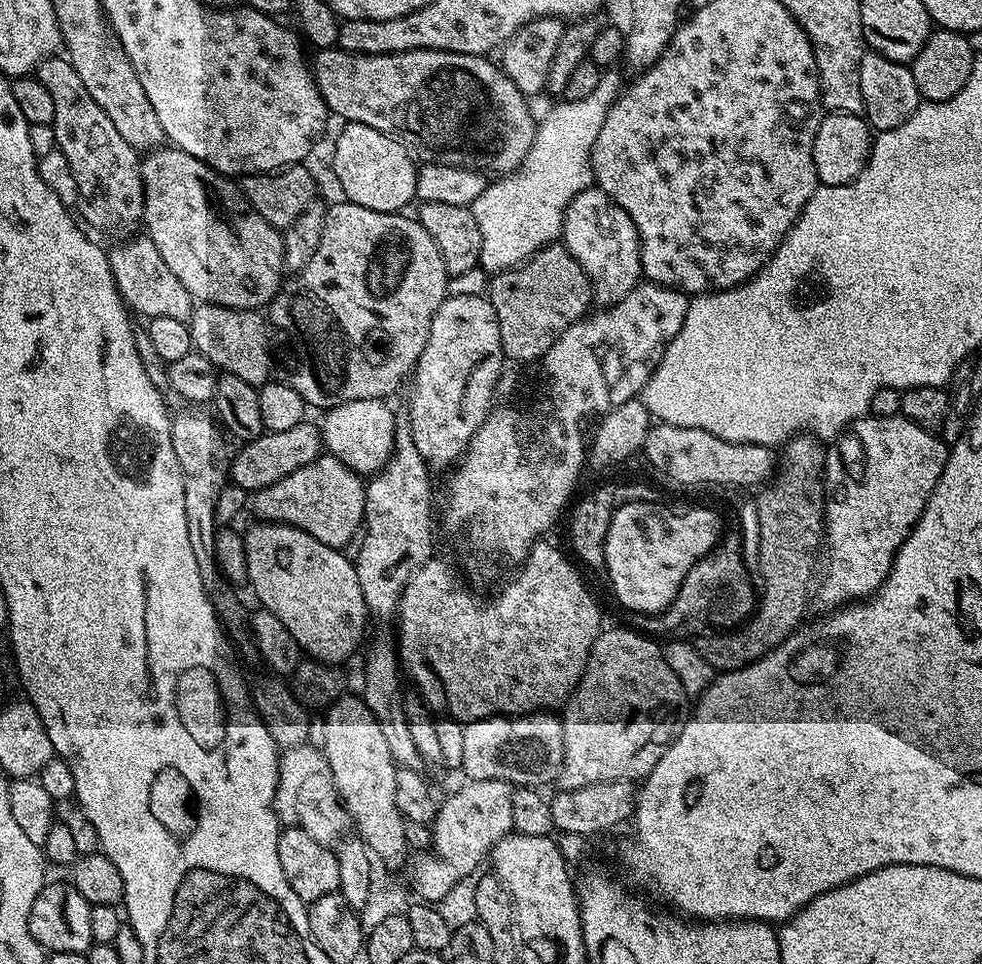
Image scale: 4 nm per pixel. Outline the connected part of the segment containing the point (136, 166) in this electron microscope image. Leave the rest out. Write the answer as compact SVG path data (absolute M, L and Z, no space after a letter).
M63 55L49 56L34 70L34 75L38 82L42 82L42 86L46 86L54 101L54 122L51 126L56 135L56 147L66 154L70 171L78 182L75 207L80 208L79 219L89 229L97 228L100 232L116 236L112 238L131 237L141 227L144 218L144 183L140 173L141 157L137 149L132 148L130 142L122 138L122 134L118 134L114 122L106 118L106 110L102 110L102 106L90 98L86 86L82 86L82 78L78 78L78 70L74 70L74 66Z

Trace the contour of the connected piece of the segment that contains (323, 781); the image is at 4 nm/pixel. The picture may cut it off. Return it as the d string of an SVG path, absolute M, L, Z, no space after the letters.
M299 744L297 748L287 749L280 758L280 777L276 783L276 816L281 825L306 830L310 838L329 846L336 846L345 839L344 831L350 828L350 817L343 802L340 801L338 790L334 786L334 774L330 774L330 766L326 762L323 751L314 749L306 744Z

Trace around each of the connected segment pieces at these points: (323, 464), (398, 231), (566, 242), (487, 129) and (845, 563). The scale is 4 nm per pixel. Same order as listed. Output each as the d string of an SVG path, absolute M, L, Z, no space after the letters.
M321 454L314 462L286 474L278 482L261 488L250 500L250 508L264 522L289 524L331 548L347 549L364 522L365 481L338 458Z
M339 202L333 208L329 207L324 214L324 229L322 230L322 242L318 242L318 250L314 250L314 258L306 262L302 271L295 273L277 292L270 305L270 320L276 324L292 339L296 347L296 373L290 377L290 383L298 394L302 394L305 405L312 404L319 410L336 408L339 404L358 402L366 398L383 400L391 397L391 392L413 375L418 358L426 346L426 338L430 338L430 322L434 322L434 314L438 314L438 306L442 306L444 297L448 295L449 274L446 270L446 262L430 234L421 226L419 219L412 220L408 214L400 212L379 212L378 210L366 210L366 206L358 206L347 202Z
M598 187L587 188L572 200L564 215L562 243L566 251L586 270L592 283L595 303L601 309L622 302L630 290L642 282L644 267L640 261L640 235L626 210L618 206Z
M339 46L335 48L321 48L315 53L310 67L313 76L316 77L316 85L326 102L329 113L333 117L341 116L341 121L349 124L361 124L362 126L374 126L374 130L382 130L382 134L395 136L401 144L407 146L421 161L433 164L449 164L459 168L475 168L476 171L485 174L495 174L497 177L508 175L510 172L517 172L526 158L530 154L530 146L534 142L536 133L537 117L532 117L532 112L528 109L529 101L510 82L510 78L500 67L499 63L493 62L488 56L471 56L470 54L458 54L457 52L439 52L431 48L430 50L410 50L409 52L391 52L390 54L354 54L347 52Z
M902 415L861 416L836 437L827 449L822 477L826 489L824 517L828 565L825 568L823 565L814 592L815 603L820 603L824 610L835 610L871 596L882 586L902 542L924 513L926 502L946 466L949 451L949 445L937 433L922 430L922 426Z

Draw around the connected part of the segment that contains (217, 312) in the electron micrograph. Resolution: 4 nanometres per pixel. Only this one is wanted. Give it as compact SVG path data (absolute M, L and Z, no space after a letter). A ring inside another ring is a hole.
M200 302L193 307L192 318L187 325L192 335L193 349L210 358L221 373L242 378L242 382L257 386L269 383L271 376L268 375L272 372L272 352L268 349L270 324L263 311Z

